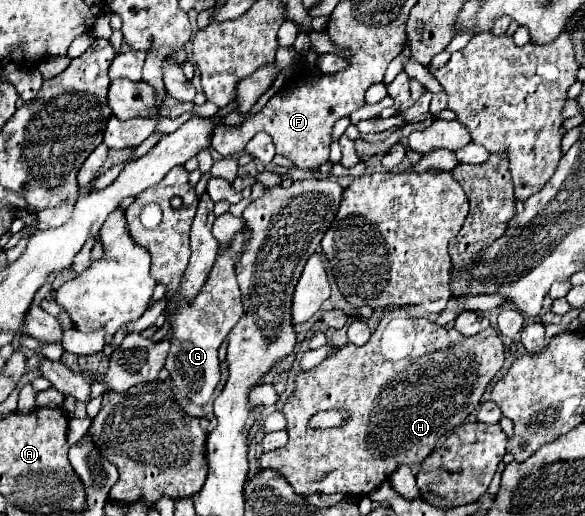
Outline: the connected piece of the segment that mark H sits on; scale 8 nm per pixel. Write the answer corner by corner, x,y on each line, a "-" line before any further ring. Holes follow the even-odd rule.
386,316
380,320
376,332
372,332
370,340
364,344
364,346
354,346
354,344
346,344
342,348
336,348
320,366
308,370
308,372
302,372
296,380
296,392
292,394
292,398
284,404
284,416
288,420
288,434
290,434
290,440
284,448
278,448
278,450
272,450
268,454
262,454
260,456
260,466
262,468
270,468
270,470
276,470
280,472
288,484
294,488
294,492
298,492
300,496
312,496
312,494
346,494
346,496
366,496
370,494
374,488
378,488
384,480
390,478
390,474
400,466
400,464
420,464
436,446
436,442
446,434
450,432
452,428
460,426
480,404
480,398
486,390
486,386
490,384
490,380
496,376
496,372
502,368
504,364
504,344
500,340
500,334
494,330
494,328
486,328
482,332
478,332
476,336
464,336
462,332
458,330
446,330
444,326
438,326
438,324
432,324
430,320
426,318
406,318
406,316
-
334,408
342,408
342,410
348,410
352,414
352,418
348,420
346,426
340,426
340,428
330,428
330,430
312,430
308,426
310,418
316,414
316,412
322,412
322,410
334,410

